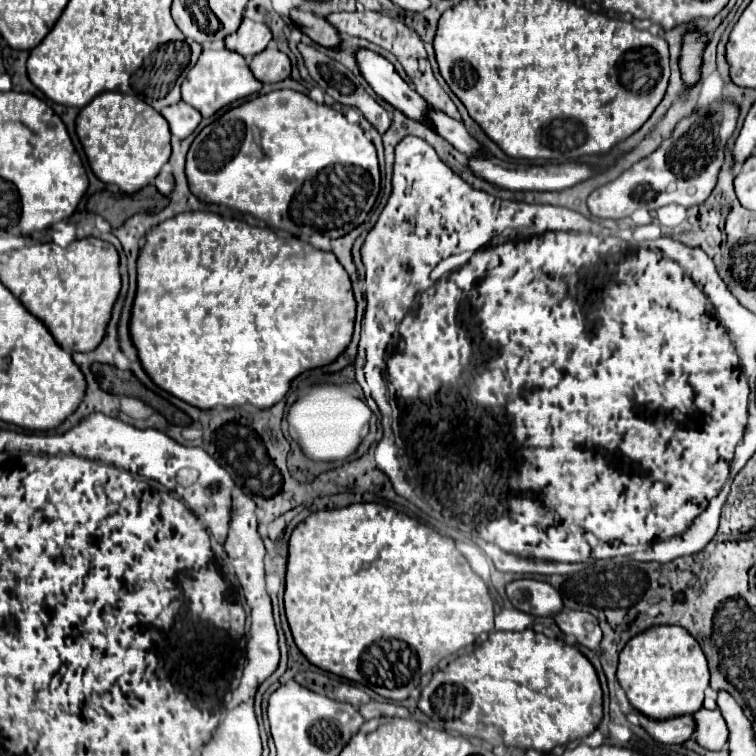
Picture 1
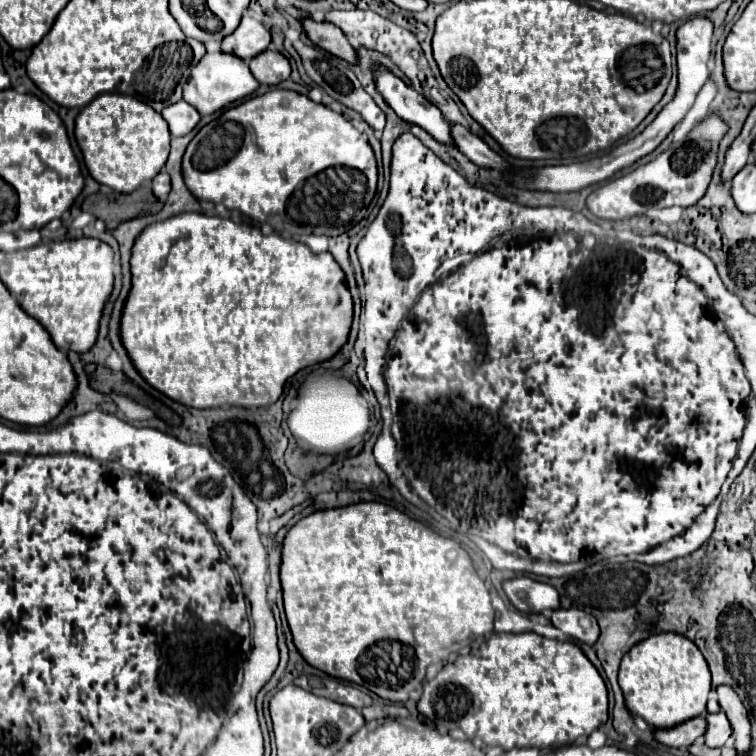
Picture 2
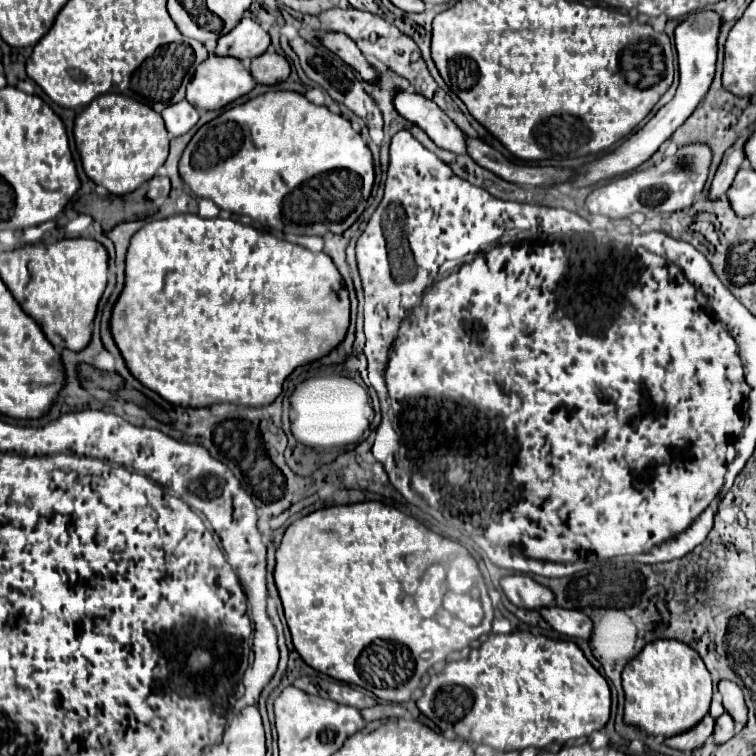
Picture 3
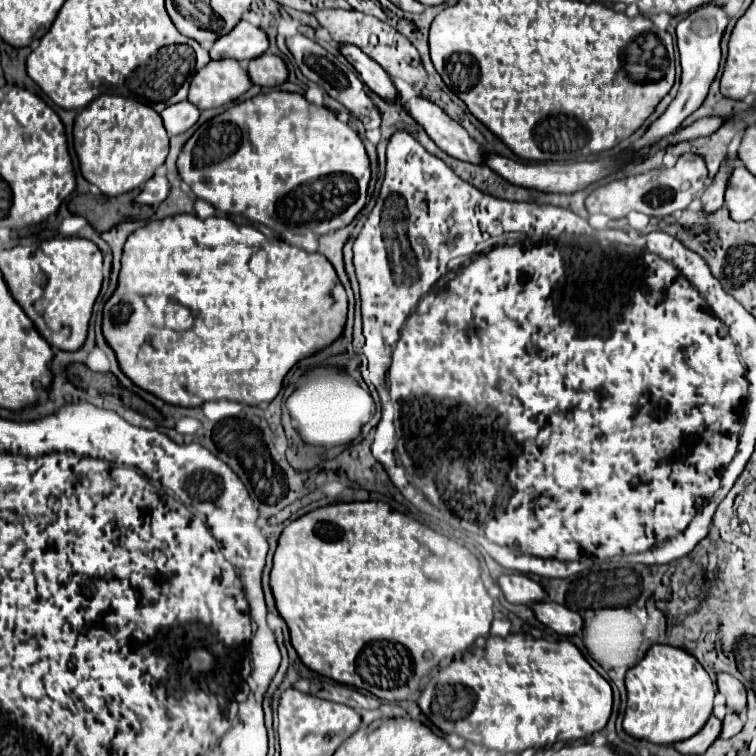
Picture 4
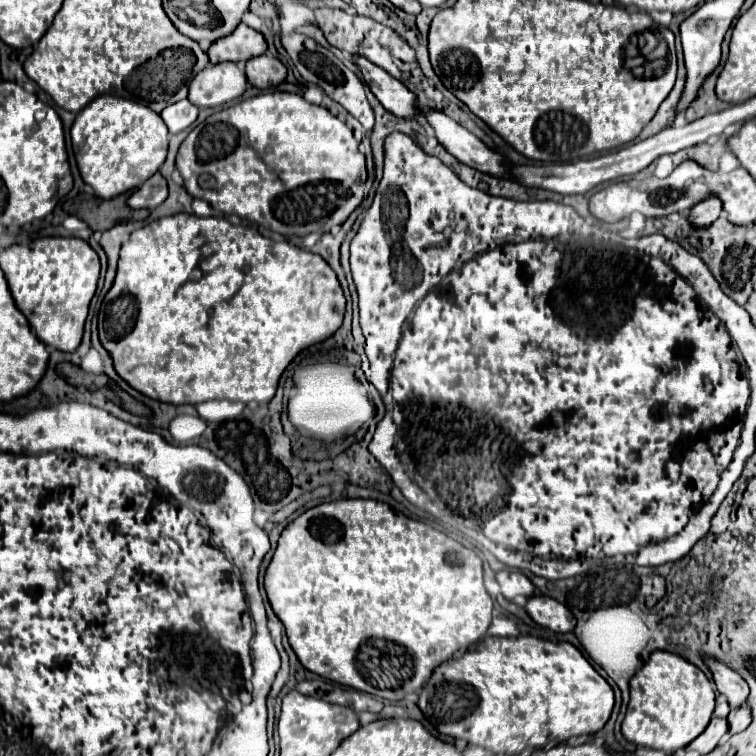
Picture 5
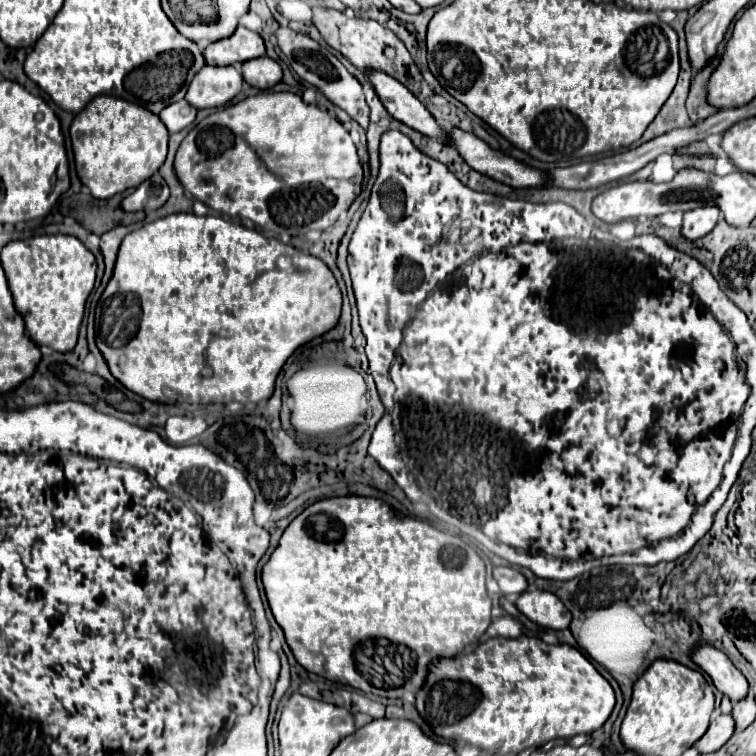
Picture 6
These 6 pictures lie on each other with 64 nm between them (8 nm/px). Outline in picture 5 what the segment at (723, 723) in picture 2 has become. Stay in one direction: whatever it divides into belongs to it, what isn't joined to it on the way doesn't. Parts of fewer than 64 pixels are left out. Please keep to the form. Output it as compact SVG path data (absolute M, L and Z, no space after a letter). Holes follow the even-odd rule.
M734 708L734 710L730 710L730 714L728 714L728 726L730 726L728 734L730 736L742 732L748 724L750 724L750 710L748 708Z

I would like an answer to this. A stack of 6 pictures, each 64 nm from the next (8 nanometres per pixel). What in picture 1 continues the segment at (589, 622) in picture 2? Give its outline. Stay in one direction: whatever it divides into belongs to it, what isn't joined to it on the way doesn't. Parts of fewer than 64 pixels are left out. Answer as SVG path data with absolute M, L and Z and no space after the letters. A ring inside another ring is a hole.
M560 612L556 618L556 624L564 634L572 634L582 646L598 652L600 650L600 640L602 640L602 630L598 626L598 620L588 614L588 612Z

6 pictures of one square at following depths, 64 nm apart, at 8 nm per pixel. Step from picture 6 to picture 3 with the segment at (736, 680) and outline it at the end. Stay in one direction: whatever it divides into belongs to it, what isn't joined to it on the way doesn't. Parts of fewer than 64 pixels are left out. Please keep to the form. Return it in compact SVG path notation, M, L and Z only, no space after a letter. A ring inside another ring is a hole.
M722 680L718 684L718 692L722 694L722 704L726 708L726 712L732 716L732 720L736 722L738 728L744 728L748 718L748 710L746 710L746 704L744 704L744 696L742 696L742 690L738 688L738 684L734 682L728 682L728 680Z

